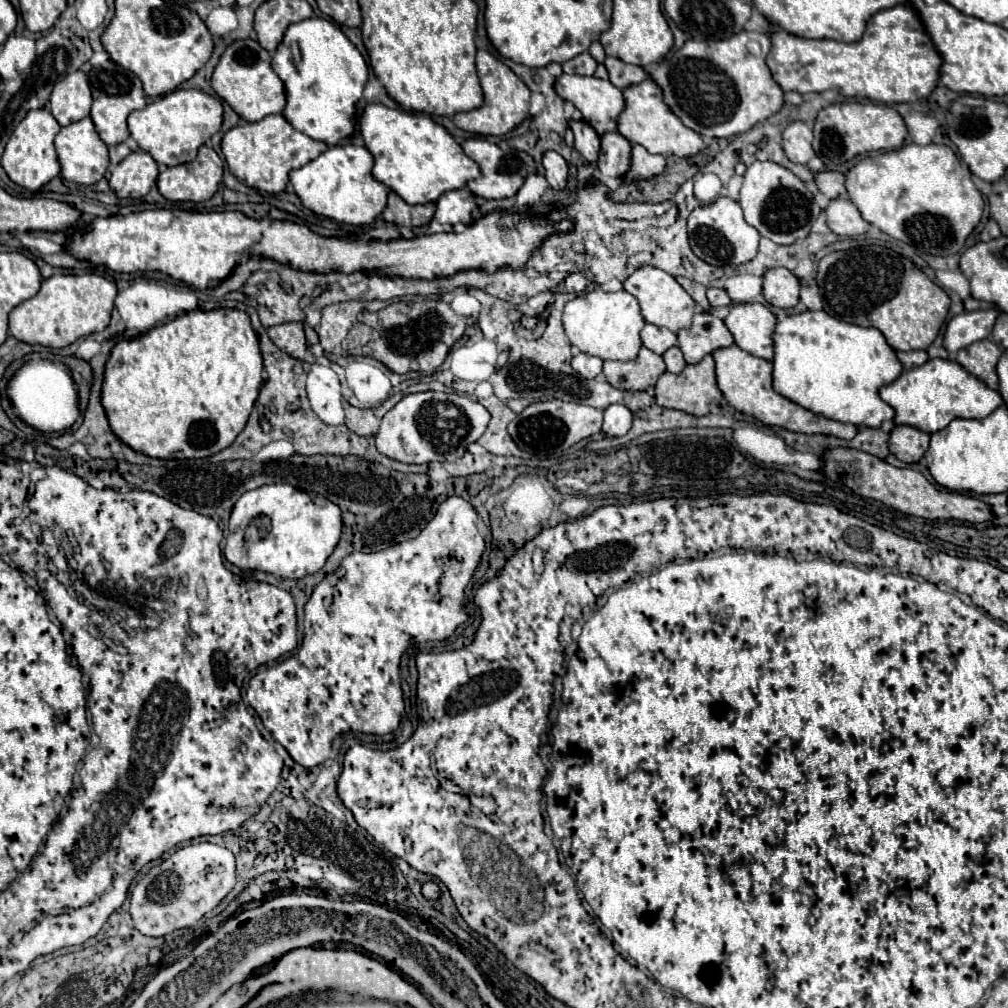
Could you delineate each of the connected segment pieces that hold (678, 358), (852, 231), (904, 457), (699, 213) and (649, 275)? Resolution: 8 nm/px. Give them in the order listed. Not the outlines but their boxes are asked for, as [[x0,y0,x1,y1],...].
[[663,347,685,373],[827,199,869,237],[889,425,929,463],[687,197,759,267],[623,267,695,333]]

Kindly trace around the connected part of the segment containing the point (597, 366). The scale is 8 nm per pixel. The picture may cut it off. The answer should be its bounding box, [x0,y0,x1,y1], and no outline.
[571,353,603,379]

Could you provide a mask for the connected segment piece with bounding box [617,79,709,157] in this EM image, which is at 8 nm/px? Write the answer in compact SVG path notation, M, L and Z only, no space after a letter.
M645 79L637 85L625 87L623 95L625 95L625 109L619 115L617 131L625 139L629 139L629 143L639 143L649 153L673 157L693 157L709 145L699 133L693 133L693 129L681 125L681 119L669 109L669 105L665 105L661 89L657 89L657 83L653 79Z

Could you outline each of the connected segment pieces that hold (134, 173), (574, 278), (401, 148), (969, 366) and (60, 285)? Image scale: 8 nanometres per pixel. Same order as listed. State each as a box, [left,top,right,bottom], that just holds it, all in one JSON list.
[[109,151,157,199],[565,273,589,295],[361,105,481,205],[957,339,1003,389],[9,275,117,347]]

